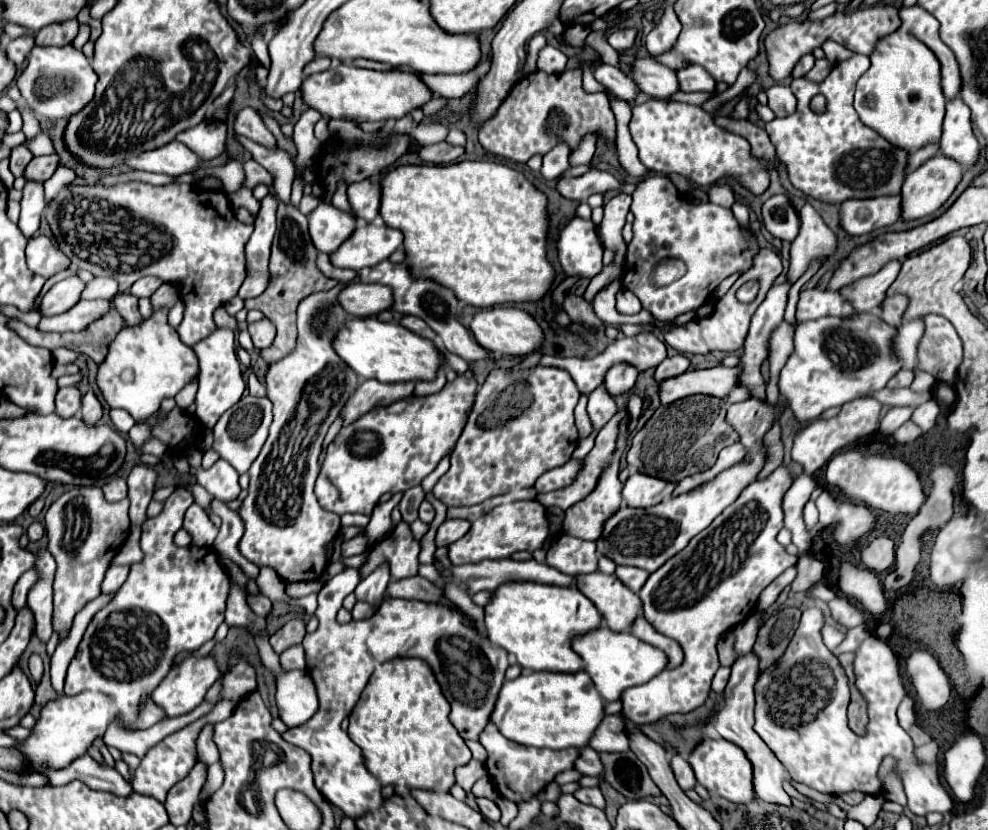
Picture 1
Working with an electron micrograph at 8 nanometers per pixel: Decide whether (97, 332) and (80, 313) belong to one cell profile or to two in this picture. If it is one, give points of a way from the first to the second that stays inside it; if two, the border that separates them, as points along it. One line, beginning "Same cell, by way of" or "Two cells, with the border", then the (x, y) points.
Two cells, with the border (47, 334), (49, 332), (63, 334), (67, 332), (80, 332), (84, 327), (92, 324), (92, 321), (98, 320), (102, 315), (105, 315), (112, 305)

